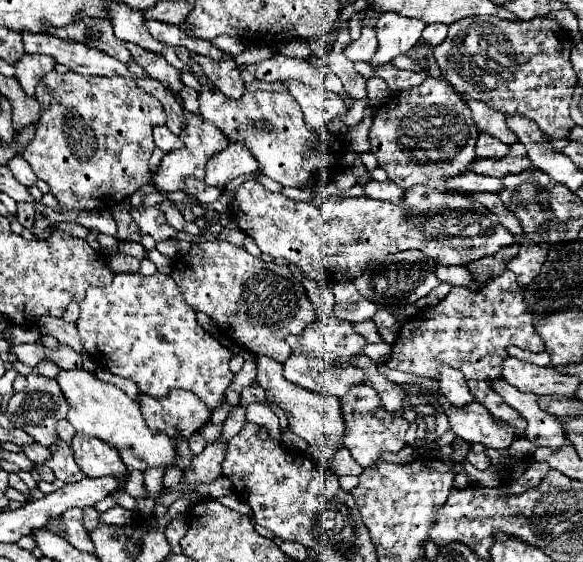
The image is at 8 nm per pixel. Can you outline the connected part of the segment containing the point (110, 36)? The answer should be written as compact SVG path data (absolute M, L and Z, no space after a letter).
M84 16L76 22L70 22L68 26L62 26L62 28L54 28L54 26L48 24L44 32L52 34L60 40L84 42L88 48L102 50L104 54L110 54L110 56L114 56L116 60L120 60L124 64L134 64L126 44L120 38L114 36L114 30L112 30L112 26L106 18Z

